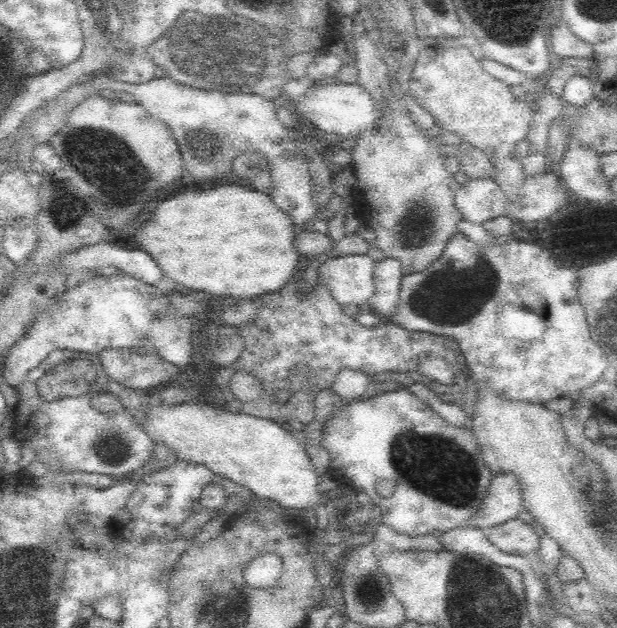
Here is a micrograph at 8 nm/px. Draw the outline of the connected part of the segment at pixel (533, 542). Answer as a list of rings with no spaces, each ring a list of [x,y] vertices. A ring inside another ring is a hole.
[[[512,518],[498,526],[490,528],[490,542],[504,550],[506,554],[526,556],[530,552],[540,552],[540,538],[544,534],[532,522],[522,522],[520,518]]]

